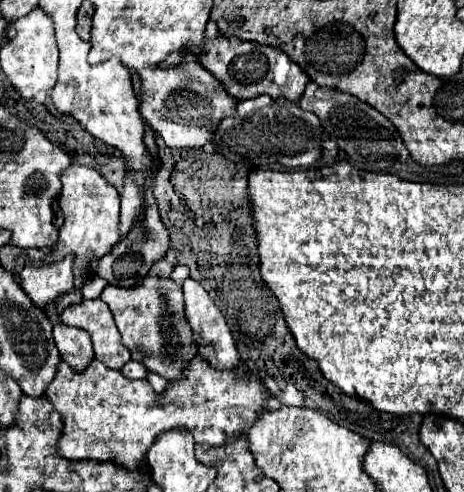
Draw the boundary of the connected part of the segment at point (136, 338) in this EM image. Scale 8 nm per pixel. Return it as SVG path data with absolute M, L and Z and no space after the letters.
M161 259L151 267L147 279L139 285L131 289L105 287L101 293L101 299L113 313L115 325L123 337L123 345L131 353L131 359L143 363L149 371L159 373L167 381L179 379L185 365L195 357L195 341L183 315L183 291L177 283L167 279L171 269L173 265L167 265Z

